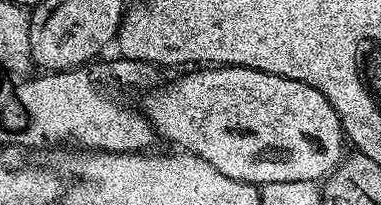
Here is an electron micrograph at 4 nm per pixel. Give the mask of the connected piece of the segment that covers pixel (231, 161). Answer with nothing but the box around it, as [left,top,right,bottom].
[142,64,346,186]

